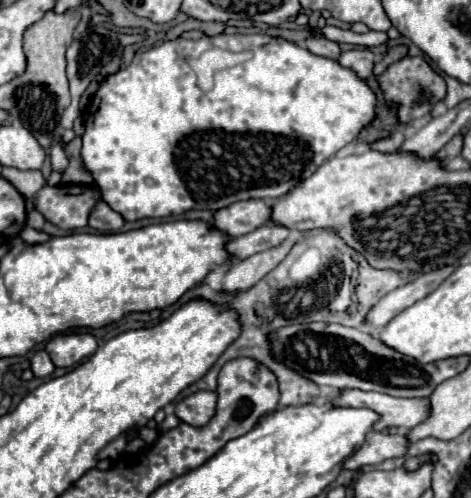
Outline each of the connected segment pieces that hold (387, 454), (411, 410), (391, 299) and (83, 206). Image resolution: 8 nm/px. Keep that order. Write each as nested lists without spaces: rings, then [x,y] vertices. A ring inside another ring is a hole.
[[[368,432],[366,434],[366,446],[356,452],[356,458],[344,462],[346,470],[358,470],[366,464],[380,464],[388,458],[402,456],[406,452],[406,436],[404,434],[384,434],[384,432]]]
[[[356,388],[340,390],[338,398],[332,402],[338,408],[370,408],[380,414],[380,420],[374,422],[372,430],[384,430],[388,426],[414,428],[428,416],[428,400],[408,400],[394,398],[382,392],[364,392]]]
[[[442,268],[424,276],[418,276],[414,282],[400,286],[396,290],[392,290],[390,294],[382,296],[378,300],[376,306],[370,308],[370,312],[366,314],[366,324],[372,328],[382,328],[386,326],[394,316],[398,316],[402,310],[406,310],[408,306],[412,306],[414,302],[422,300],[424,296],[428,296],[430,292],[434,292],[452,272],[454,268]]]
[[[44,186],[34,198],[34,208],[44,214],[52,224],[64,230],[84,228],[88,212],[98,200],[98,192],[88,196],[86,186]]]

